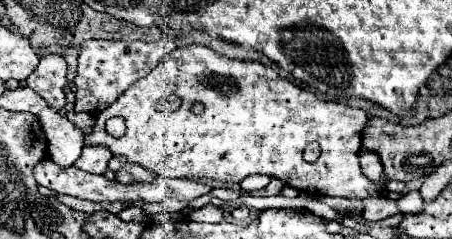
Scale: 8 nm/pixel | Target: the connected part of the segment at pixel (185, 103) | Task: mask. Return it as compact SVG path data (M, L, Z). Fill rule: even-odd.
M190 44L166 54L146 78L132 84L112 106L102 110L96 116L94 132L86 134L84 144L106 146L112 154L122 154L128 162L136 162L160 176L240 182L250 174L266 174L314 196L362 200L368 196L382 196L382 184L370 182L358 164L358 150L362 146L362 130L366 122L368 116L364 110L350 108L338 100L322 100L314 92L300 88L260 62L232 60L206 46ZM194 102L204 104L202 114L192 112ZM110 116L120 116L124 120L126 132L122 138L114 138L106 132L106 120ZM310 142L318 142L322 148L320 158L312 164L302 158L302 152Z

